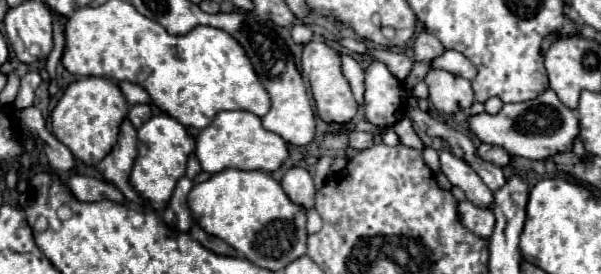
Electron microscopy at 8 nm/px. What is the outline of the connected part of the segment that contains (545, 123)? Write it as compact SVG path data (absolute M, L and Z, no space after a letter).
M546 90L538 98L530 102L518 102L518 104L504 104L500 114L478 114L468 116L470 130L486 144L502 146L514 156L524 156L528 160L548 160L556 154L568 152L574 146L576 136L580 134L580 122L574 110L566 108L560 98L554 94L554 90Z

